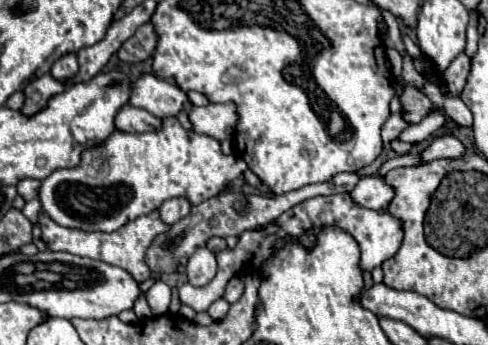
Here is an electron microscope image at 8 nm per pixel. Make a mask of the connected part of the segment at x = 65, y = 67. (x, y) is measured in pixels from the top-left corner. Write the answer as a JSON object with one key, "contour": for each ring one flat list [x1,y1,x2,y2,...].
{"contour":[[65,54,63,58,59,58,53,68,51,68,51,74,57,78,57,80,69,80,77,74,79,66,77,66,77,56,75,54]]}

